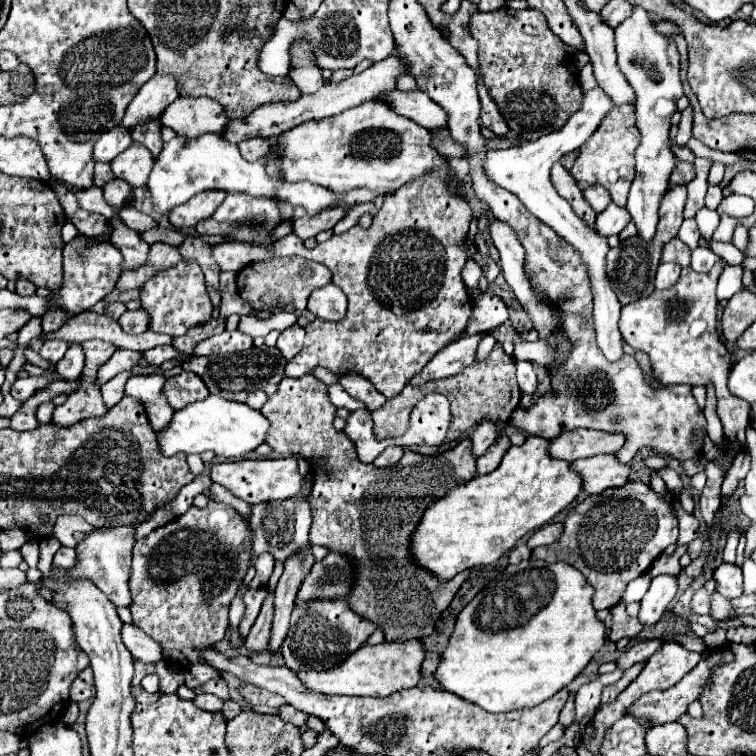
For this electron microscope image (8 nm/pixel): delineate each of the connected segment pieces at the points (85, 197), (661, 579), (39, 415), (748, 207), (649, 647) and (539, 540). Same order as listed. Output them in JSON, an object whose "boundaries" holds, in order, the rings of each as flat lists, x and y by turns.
{"boundaries":[[[92,186,86,190,78,190,76,198,78,198,80,208,92,213,99,213,109,221,113,218,114,210,104,200,102,188]],[[662,574,662,576,652,578,650,590,644,594,640,602,640,612,638,612,640,624,654,626,662,618,662,614,668,610,670,602,676,596,676,590,678,590,676,576]],[[44,402,36,408,36,420,40,424,48,424,52,420,52,412,54,412,54,404,52,402]],[[732,194,726,200,722,200,718,212,726,212,730,216,750,216,754,212,754,204,752,200,740,200,740,196]],[[644,640,644,642,636,642,632,644,628,650,624,650,618,660,616,660,616,666,620,670,628,670,632,664,636,662,646,662,658,648,662,646,660,640]],[[562,522,548,524,548,526,540,528,538,532,534,532,534,534,528,538,528,542,526,542,526,544,528,544,528,548,530,548,530,550,534,550,534,548,538,548,538,546,544,546,544,544,554,544,554,542,558,542,558,538,560,538,562,530,564,530]]]}

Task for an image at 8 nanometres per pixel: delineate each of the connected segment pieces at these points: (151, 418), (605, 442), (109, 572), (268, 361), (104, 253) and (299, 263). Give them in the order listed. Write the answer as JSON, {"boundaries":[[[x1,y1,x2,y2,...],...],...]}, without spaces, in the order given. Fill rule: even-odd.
{"boundaries":[[[160,374,130,376,124,384,124,394,142,402,148,414,148,422,156,432,164,430,174,414,174,410,168,406,168,400,162,394,162,386,164,386,164,376]],[[572,430,550,440,548,454,558,460,574,462,596,454,614,454,624,444,622,434,606,434,598,430]],[[136,524,116,526,116,528,94,528,92,534,86,534,82,542,76,544,78,566,74,570,80,578,90,578,116,606,130,606,132,596,128,588,130,568,132,568,132,546,134,546]],[[252,346,246,352,238,352,238,354,212,354,212,356,196,356,196,358,188,358,182,364,184,370,192,370,194,374,198,374,204,384,208,386,210,394,222,396,226,400,234,400,234,402,246,402,246,396,254,390,260,390,264,384,278,384,284,376,284,368,286,368,286,360,282,358,280,350,276,346]],[[78,236,70,244,66,244,64,246,64,280,60,286,60,308,66,310,68,314,78,314,94,306,106,294,110,294,118,282,120,262,122,262,120,250,114,248,110,242,88,246,88,238]],[[300,256,274,258,274,260,268,260,268,262,256,262,256,264,244,266,236,276,240,296,254,310,270,313,274,308,284,306,284,304,292,304,296,310,306,310,306,302,308,302,310,292,316,290,316,288,326,286,328,282,332,282,332,272,324,264,310,262,310,260,304,260]]]}

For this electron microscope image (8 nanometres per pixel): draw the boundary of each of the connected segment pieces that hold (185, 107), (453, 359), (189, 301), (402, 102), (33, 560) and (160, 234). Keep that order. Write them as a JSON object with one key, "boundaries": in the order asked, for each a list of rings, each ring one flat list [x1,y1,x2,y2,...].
{"boundaries":[[[176,98,164,110,160,124,172,128,178,136,198,138,200,134,220,132,228,118,212,98]],[[474,334,474,336,466,336,462,340,452,342,452,346,444,346,444,350,434,354,428,360,428,364,424,366,424,370,420,370,420,374,416,374,412,380,408,380,408,384,420,386,430,380,448,378,448,376,458,374,460,370,464,370,466,366,470,366,474,362,476,346,480,344,482,338,484,338,482,334]],[[180,260,176,266,154,274,140,286,140,302,148,312,148,330,168,336,182,336,190,328,204,324,212,314,212,302,206,292,204,274,196,260]],[[390,90,390,94,380,94,378,100,388,102,388,106,396,110,396,114,404,114,406,118,412,118,416,124,428,130,446,126,444,110,420,90,408,90,408,92]],[[28,540,22,548,20,548,22,558,28,562,30,568,34,568,38,564,38,540]],[[152,228,152,230,146,230,146,232,138,232,138,234,148,244,164,242,164,244,170,244,170,246,176,246,176,248,186,240,184,232,178,232,178,230,172,230,172,228]]]}

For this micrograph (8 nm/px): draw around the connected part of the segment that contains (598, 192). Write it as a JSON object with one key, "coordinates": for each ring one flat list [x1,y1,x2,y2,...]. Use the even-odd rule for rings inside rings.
{"coordinates":[[590,186,590,188,586,188,584,190,584,198,586,198,586,202,592,206,592,210,596,214,600,214,610,204,610,194,602,186]]}

